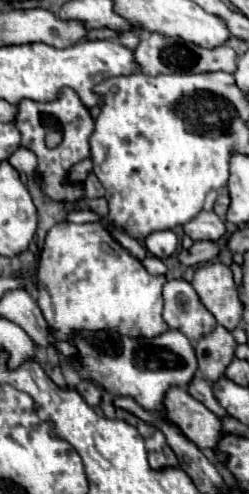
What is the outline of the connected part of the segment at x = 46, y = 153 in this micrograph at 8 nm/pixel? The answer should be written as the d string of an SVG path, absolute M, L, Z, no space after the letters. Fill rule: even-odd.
M62 88L60 96L52 102L34 102L34 100L22 100L18 104L18 116L16 116L16 128L22 134L22 148L28 148L36 154L38 166L38 186L40 190L56 202L78 202L84 198L84 186L76 182L68 182L68 172L74 164L90 156L90 144L88 138L94 130L94 120L90 116L90 110L82 104L80 96L72 88ZM46 126L58 126L62 130L62 142L56 148L46 146Z

